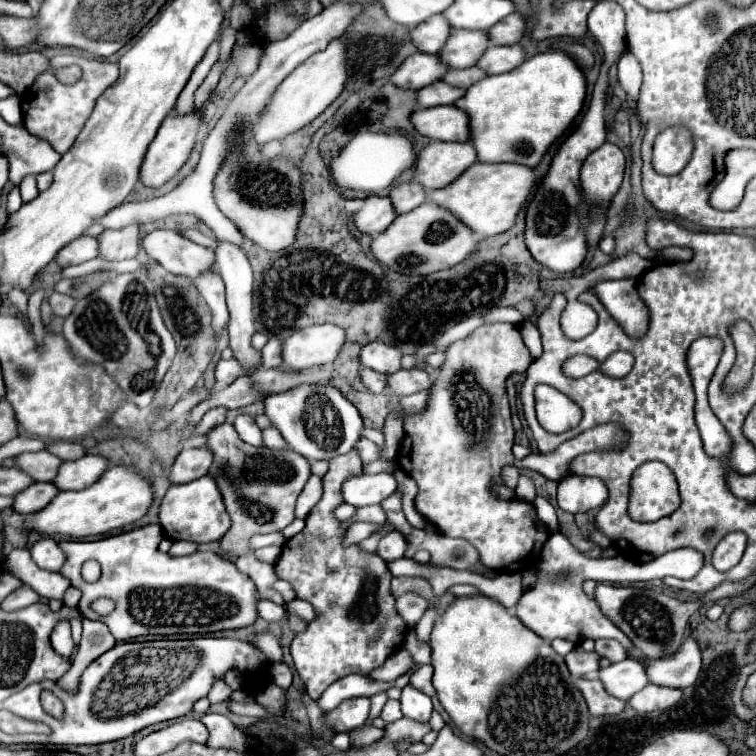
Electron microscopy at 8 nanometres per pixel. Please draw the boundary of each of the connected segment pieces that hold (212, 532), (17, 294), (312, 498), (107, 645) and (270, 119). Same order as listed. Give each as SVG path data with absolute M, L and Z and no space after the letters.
M209 475L199 477L197 481L191 481L191 483L171 485L159 507L159 523L169 539L173 541L191 539L195 543L219 541L231 527L231 519L229 519L229 513L225 511L223 497Z
M14 288L8 294L8 301L17 306L22 317L28 318L27 303L28 295L20 289Z
M311 475L309 477L305 489L301 491L301 495L297 499L297 509L295 509L295 515L297 517L305 519L311 513L311 509L315 507L315 503L319 503L319 499L323 495L323 483L321 481L323 479L319 475Z
M83 619L83 639L79 643L77 655L71 661L71 667L69 667L67 675L63 675L63 679L59 679L57 685L63 691L75 695L77 689L79 689L79 681L81 681L81 675L83 675L85 667L91 661L95 661L97 657L101 657L105 651L109 651L113 645L115 645L115 639L109 633L105 623Z
M333 39L325 51L315 53L303 65L299 65L271 95L265 113L255 131L255 141L265 145L269 141L281 141L287 135L303 129L315 117L319 117L343 91L343 83L347 79L347 65L345 65L345 43Z

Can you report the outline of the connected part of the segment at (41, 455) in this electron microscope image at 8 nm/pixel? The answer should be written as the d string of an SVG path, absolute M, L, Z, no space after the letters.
M43 449L37 453L21 453L15 459L15 465L27 475L31 475L33 481L51 481L57 475L61 459Z

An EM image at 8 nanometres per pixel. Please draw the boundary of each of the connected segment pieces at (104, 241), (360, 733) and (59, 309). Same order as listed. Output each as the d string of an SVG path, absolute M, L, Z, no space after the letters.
M129 225L123 231L103 231L99 239L99 259L105 261L119 261L119 259L131 259L137 255L137 237L139 227Z
M365 725L365 727L353 729L349 735L351 735L351 743L355 743L355 745L371 745L383 737L383 729L377 729L373 725Z
M53 293L49 299L49 305L51 305L51 311L57 315L57 317L67 317L75 305L75 299L69 297L69 295L61 295L61 293Z

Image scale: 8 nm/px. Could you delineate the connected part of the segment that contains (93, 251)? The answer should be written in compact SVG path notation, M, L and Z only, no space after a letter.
M79 237L79 239L67 243L67 247L63 247L63 251L59 251L55 261L59 267L67 267L67 265L79 265L83 261L89 261L95 255L97 255L97 239Z

